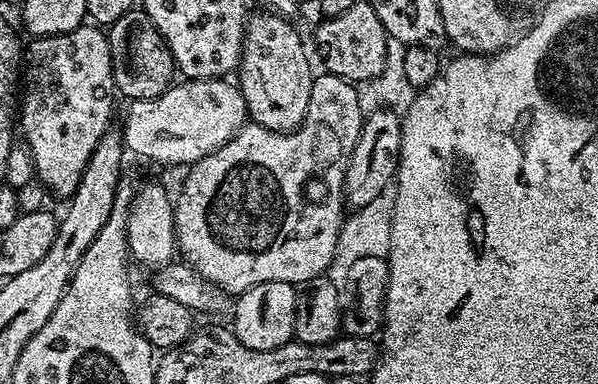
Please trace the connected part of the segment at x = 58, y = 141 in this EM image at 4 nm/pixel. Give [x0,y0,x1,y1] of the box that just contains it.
[17,24,117,200]

